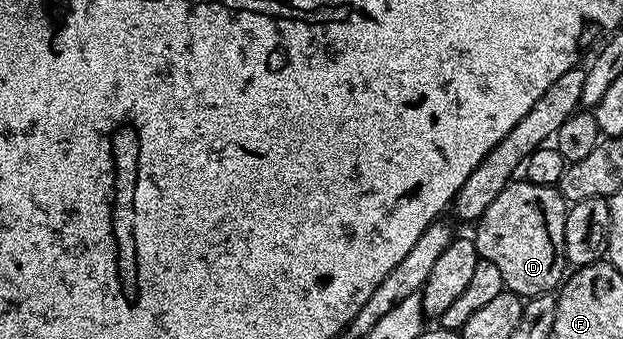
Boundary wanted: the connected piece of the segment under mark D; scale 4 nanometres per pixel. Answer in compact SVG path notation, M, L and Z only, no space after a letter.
M514 179L509 182L487 211L475 222L477 233L472 234L474 243L477 244L477 255L482 261L495 263L503 275L503 283L506 290L516 293L522 299L528 299L535 295L553 293L560 286L567 273L565 259L565 244L563 243L563 227L565 226L565 214L567 202L560 188L551 185L531 183L524 179Z

